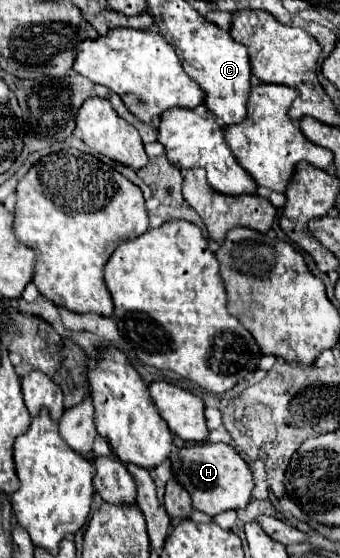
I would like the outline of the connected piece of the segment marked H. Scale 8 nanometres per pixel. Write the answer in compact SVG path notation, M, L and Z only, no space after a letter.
M201 444L193 448L181 448L173 462L173 476L187 488L193 500L193 508L209 516L217 516L225 510L245 508L251 502L251 492L255 488L253 474L247 462L227 444Z

